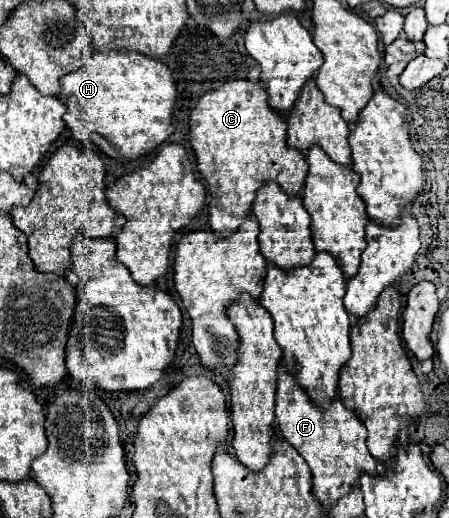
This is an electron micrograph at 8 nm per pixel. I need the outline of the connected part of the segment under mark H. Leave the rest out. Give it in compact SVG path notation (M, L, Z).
M96 51L88 63L68 75L62 75L60 79L60 97L66 99L66 125L72 131L74 137L82 139L82 133L88 135L88 139L106 155L126 161L126 159L138 159L140 155L146 155L154 151L160 143L164 143L172 127L172 107L176 103L176 87L174 79L170 75L170 69L162 61L148 59L140 55L138 51L110 51L100 53Z

